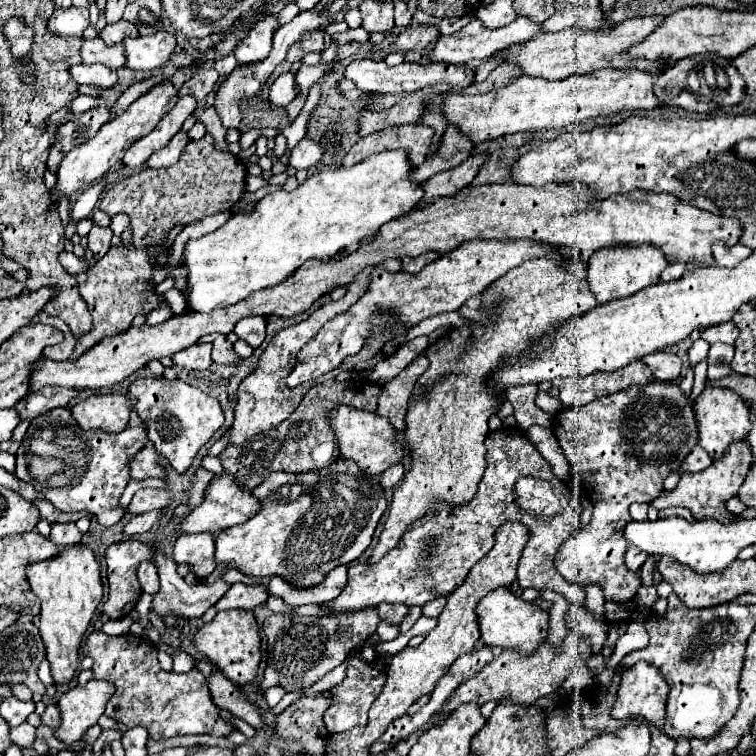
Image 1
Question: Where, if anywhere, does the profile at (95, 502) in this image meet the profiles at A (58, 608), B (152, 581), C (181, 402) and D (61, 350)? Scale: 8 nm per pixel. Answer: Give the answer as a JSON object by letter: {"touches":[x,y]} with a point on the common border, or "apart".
{"A":"apart","B":"apart","C":{"touches":[146,432]},"D":"apart"}

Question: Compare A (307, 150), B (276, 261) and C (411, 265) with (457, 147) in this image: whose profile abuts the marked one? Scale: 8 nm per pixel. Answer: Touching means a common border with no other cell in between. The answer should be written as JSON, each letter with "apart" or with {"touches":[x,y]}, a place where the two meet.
{"A":"apart","B":{"touches":[413,180]},"C":"apart"}

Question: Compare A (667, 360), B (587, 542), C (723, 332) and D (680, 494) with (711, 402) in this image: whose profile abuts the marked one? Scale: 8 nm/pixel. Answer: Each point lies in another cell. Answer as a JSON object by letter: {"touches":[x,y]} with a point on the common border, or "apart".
{"A":"apart","B":{"touches":[695,423]},"C":"apart","D":{"touches":[728,447]}}

